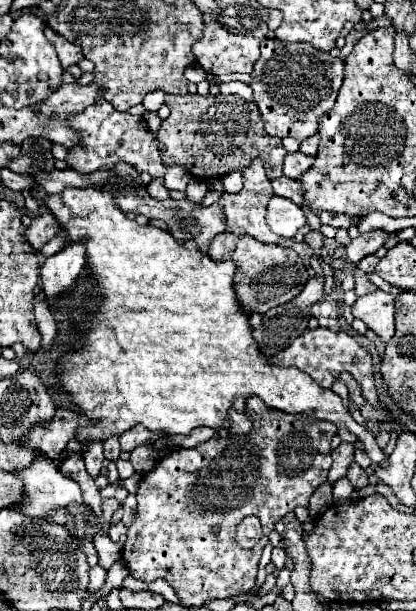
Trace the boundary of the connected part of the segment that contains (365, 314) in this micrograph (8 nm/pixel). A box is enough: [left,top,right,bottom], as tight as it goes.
[353,291,395,341]

